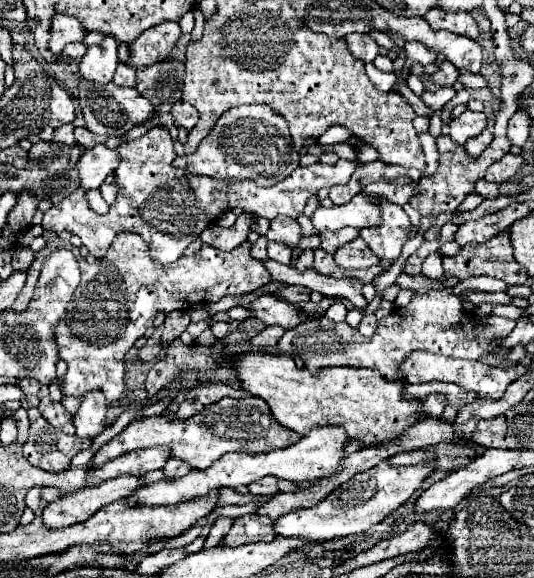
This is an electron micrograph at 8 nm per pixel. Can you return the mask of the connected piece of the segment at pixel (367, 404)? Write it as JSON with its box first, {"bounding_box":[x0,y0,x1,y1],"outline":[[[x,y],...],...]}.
{"bounding_box":[235,354,427,446],"outline":[[[243,354],[235,366],[241,386],[253,396],[267,400],[277,422],[301,436],[313,426],[343,426],[349,440],[375,446],[399,438],[409,426],[427,418],[423,400],[403,396],[403,380],[387,382],[377,370],[325,368],[313,376],[307,368],[297,370],[291,356],[271,354]]]}

